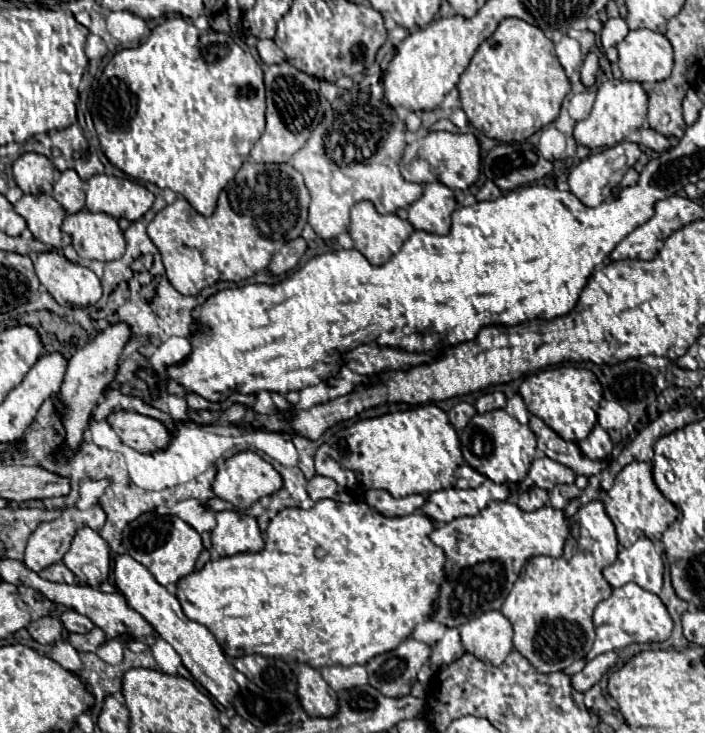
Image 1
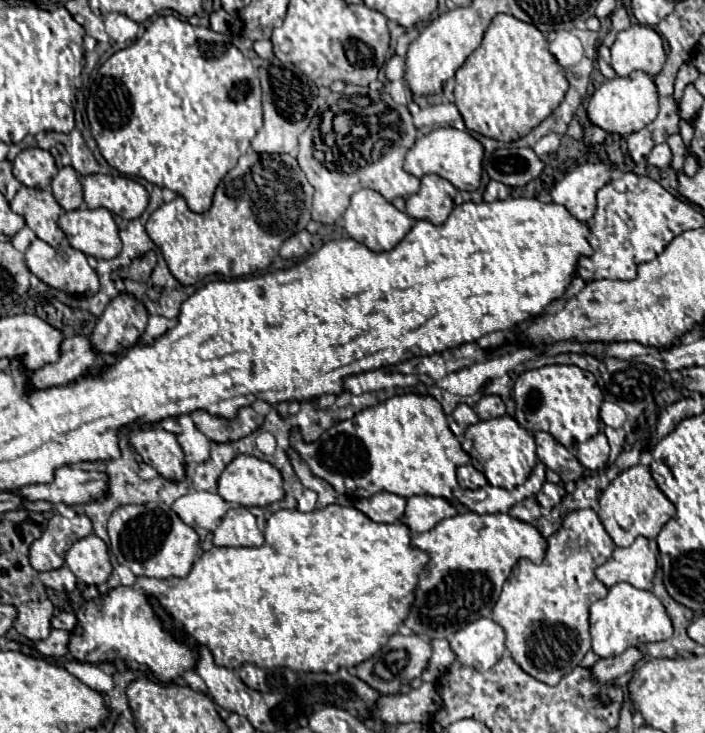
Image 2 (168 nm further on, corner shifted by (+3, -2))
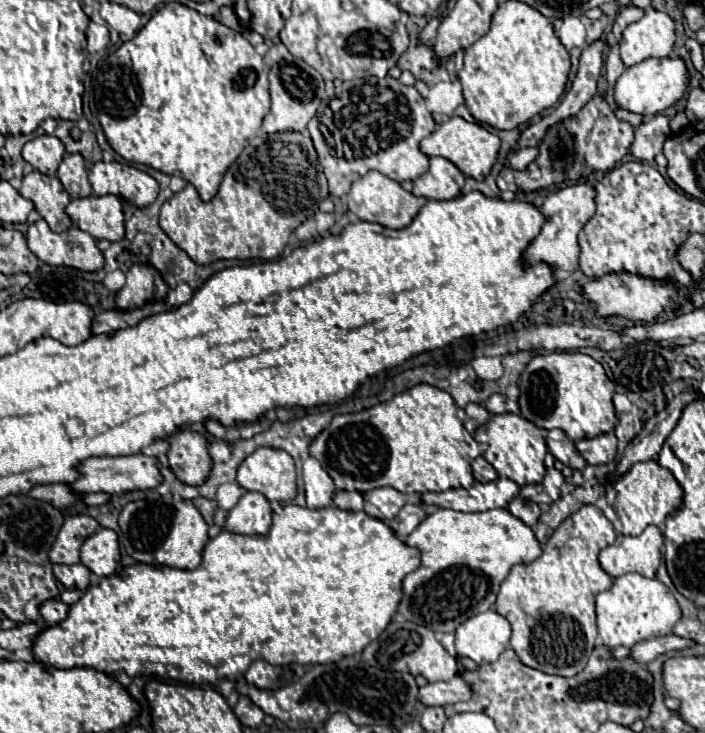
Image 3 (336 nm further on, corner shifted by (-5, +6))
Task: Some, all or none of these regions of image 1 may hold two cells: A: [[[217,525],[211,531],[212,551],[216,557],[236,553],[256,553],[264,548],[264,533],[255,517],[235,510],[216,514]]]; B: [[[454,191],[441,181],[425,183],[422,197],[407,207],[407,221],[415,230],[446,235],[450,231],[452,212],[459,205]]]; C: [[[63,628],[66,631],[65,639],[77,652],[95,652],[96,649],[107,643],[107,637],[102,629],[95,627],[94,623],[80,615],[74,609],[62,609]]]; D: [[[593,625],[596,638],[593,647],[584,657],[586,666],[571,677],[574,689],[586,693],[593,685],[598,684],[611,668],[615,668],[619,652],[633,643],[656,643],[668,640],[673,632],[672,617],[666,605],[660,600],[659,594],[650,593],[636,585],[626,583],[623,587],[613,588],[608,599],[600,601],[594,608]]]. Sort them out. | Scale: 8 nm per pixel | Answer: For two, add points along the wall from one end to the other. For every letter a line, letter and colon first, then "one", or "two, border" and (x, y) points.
A: one
B: one
C: two, border (94, 627), (83, 633), (66, 633)
D: two, border (618, 652), (609, 650), (597, 654), (586, 663)

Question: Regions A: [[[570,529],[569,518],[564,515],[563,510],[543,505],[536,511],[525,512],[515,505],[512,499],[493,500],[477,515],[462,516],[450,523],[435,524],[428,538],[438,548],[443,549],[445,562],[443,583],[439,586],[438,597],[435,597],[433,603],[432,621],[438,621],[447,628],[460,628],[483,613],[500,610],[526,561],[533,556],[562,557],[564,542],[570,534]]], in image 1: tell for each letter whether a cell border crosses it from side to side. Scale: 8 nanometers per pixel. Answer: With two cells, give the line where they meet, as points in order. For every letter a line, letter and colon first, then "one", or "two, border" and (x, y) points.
A: one

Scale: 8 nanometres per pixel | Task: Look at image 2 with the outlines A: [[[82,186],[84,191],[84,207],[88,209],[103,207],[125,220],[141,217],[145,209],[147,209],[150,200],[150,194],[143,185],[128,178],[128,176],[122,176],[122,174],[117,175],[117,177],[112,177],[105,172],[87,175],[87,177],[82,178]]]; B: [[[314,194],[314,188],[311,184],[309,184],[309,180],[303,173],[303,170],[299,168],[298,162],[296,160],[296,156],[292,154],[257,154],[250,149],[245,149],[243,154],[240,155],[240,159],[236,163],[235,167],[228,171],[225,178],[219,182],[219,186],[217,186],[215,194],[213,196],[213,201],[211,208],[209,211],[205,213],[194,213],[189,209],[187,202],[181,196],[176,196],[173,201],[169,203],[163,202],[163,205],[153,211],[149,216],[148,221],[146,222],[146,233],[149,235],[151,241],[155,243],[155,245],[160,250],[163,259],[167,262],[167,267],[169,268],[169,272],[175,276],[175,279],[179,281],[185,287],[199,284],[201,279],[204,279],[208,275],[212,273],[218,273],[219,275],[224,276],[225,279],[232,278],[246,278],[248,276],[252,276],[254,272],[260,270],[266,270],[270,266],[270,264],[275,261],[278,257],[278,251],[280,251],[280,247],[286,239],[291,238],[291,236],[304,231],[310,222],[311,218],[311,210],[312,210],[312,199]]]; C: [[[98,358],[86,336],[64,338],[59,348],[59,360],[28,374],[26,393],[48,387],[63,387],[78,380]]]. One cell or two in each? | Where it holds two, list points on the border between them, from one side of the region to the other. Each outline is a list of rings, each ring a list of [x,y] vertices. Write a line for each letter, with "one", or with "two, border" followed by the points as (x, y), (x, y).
A: one
B: one
C: one

